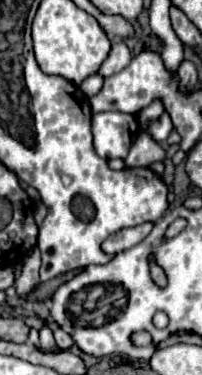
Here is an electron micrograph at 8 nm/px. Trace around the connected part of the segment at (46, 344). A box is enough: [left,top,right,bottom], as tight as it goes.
[40,324,56,350]

